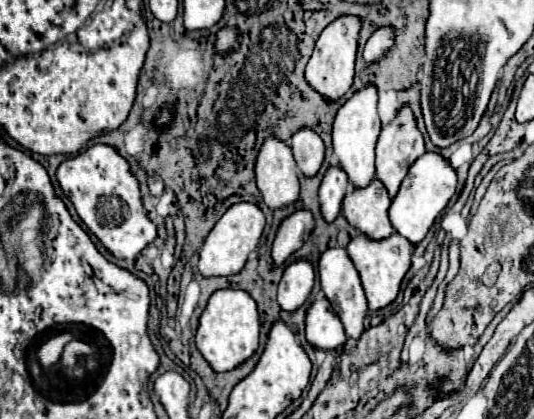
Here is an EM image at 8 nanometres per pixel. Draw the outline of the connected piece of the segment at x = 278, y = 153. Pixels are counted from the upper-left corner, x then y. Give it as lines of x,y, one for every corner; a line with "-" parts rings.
268,137
268,141
264,141
264,145
260,147
260,153
256,157
256,183
264,197
264,203
270,209
290,205
298,199
298,191
300,191
298,165
292,157
292,147
288,143
280,141
278,137

